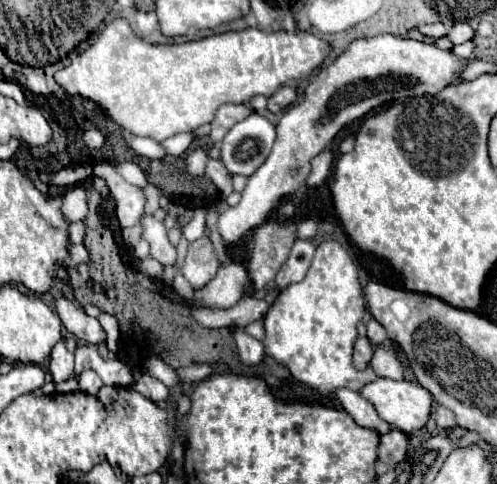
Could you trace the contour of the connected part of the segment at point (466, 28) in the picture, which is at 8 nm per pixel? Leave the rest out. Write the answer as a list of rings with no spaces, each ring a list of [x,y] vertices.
[[[456,23],[456,25],[450,29],[448,39],[452,41],[452,45],[462,45],[462,43],[470,41],[472,35],[474,35],[474,31],[472,31],[470,25],[466,25],[466,23]]]

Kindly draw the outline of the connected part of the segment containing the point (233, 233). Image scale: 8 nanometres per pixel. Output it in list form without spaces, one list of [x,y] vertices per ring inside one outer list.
[[[376,35],[376,37],[362,37],[354,39],[342,55],[338,55],[332,63],[326,67],[320,67],[316,75],[312,75],[308,87],[304,89],[304,97],[300,99],[298,105],[290,105],[282,119],[276,125],[276,143],[272,147],[272,153],[268,159],[262,163],[262,167],[248,179],[242,199],[236,207],[228,209],[226,213],[220,215],[218,219],[218,231],[224,239],[224,243],[236,243],[240,237],[250,233],[254,227],[266,221],[266,217],[280,205],[284,197],[294,197],[294,201],[300,201],[302,195],[306,193],[306,177],[310,173],[310,159],[318,155],[322,149],[326,149],[336,133],[348,125],[354,119],[360,119],[368,115],[372,109],[382,107],[394,99],[404,99],[404,97],[418,97],[418,95],[434,95],[442,87],[456,83],[456,75],[462,71],[464,63],[454,57],[450,51],[436,49],[434,45],[412,41],[412,39],[402,39],[396,35]]]

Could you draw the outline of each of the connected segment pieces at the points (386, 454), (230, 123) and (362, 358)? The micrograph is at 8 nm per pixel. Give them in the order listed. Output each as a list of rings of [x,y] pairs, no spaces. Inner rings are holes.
[[[392,429],[390,433],[380,437],[380,447],[378,447],[378,459],[390,467],[402,463],[408,455],[410,449],[410,437],[404,431]]]
[[[222,105],[212,121],[212,131],[210,131],[210,139],[214,143],[220,143],[224,139],[224,135],[242,119],[246,119],[246,115],[250,115],[254,109],[250,109],[248,105]]]
[[[358,337],[354,343],[354,365],[358,369],[364,369],[372,359],[372,343],[368,337]]]

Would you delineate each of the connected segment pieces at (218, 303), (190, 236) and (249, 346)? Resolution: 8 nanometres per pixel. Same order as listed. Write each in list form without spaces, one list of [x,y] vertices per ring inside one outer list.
[[[230,261],[230,263],[226,263],[226,265],[222,265],[218,269],[216,277],[204,289],[200,289],[200,291],[194,293],[194,301],[200,307],[234,307],[242,299],[242,295],[244,295],[246,281],[248,281],[248,277],[246,277],[244,265]]]
[[[194,209],[194,217],[190,219],[190,223],[184,225],[184,235],[188,241],[194,241],[198,237],[204,235],[204,227],[206,227],[206,211],[204,209]]]
[[[234,327],[234,337],[238,337],[238,353],[240,353],[240,359],[244,363],[256,365],[262,361],[264,345],[258,339],[248,335],[242,327]]]

